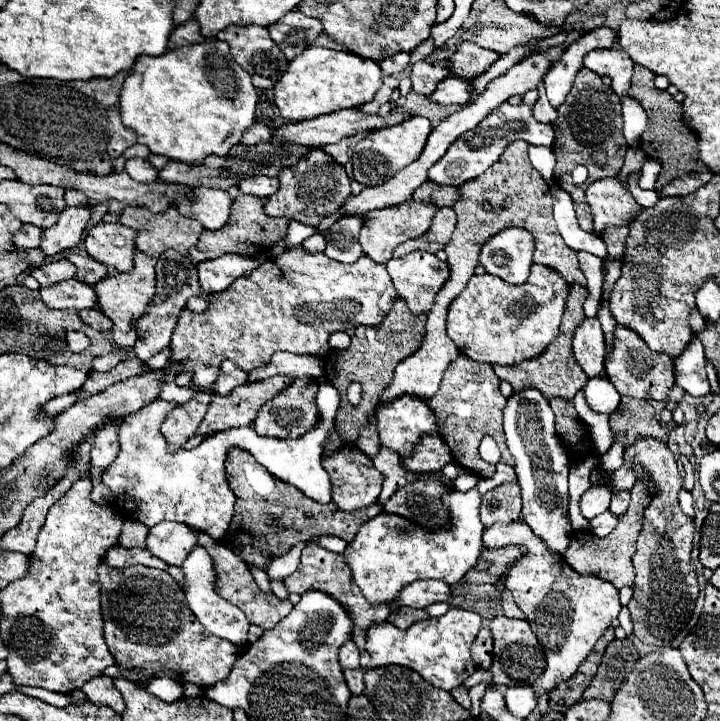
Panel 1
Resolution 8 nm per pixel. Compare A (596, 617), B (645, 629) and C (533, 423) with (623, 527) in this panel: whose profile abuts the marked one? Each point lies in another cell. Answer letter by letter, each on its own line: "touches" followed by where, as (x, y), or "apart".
A: touches (588, 574)
B: touches (636, 542)
C: touches (569, 544)

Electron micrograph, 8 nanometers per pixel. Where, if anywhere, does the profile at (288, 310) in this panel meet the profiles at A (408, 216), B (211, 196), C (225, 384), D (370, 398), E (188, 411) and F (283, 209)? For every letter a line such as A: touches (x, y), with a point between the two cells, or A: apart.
A: touches (373, 260)
B: apart
C: touches (220, 367)
D: touches (381, 320)
E: touches (203, 389)
F: apart

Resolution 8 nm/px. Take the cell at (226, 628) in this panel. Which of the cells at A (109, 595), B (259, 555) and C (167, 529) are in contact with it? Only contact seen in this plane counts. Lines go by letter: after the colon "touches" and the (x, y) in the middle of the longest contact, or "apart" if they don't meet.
A: touches (204, 626)
B: apart
C: touches (187, 556)

